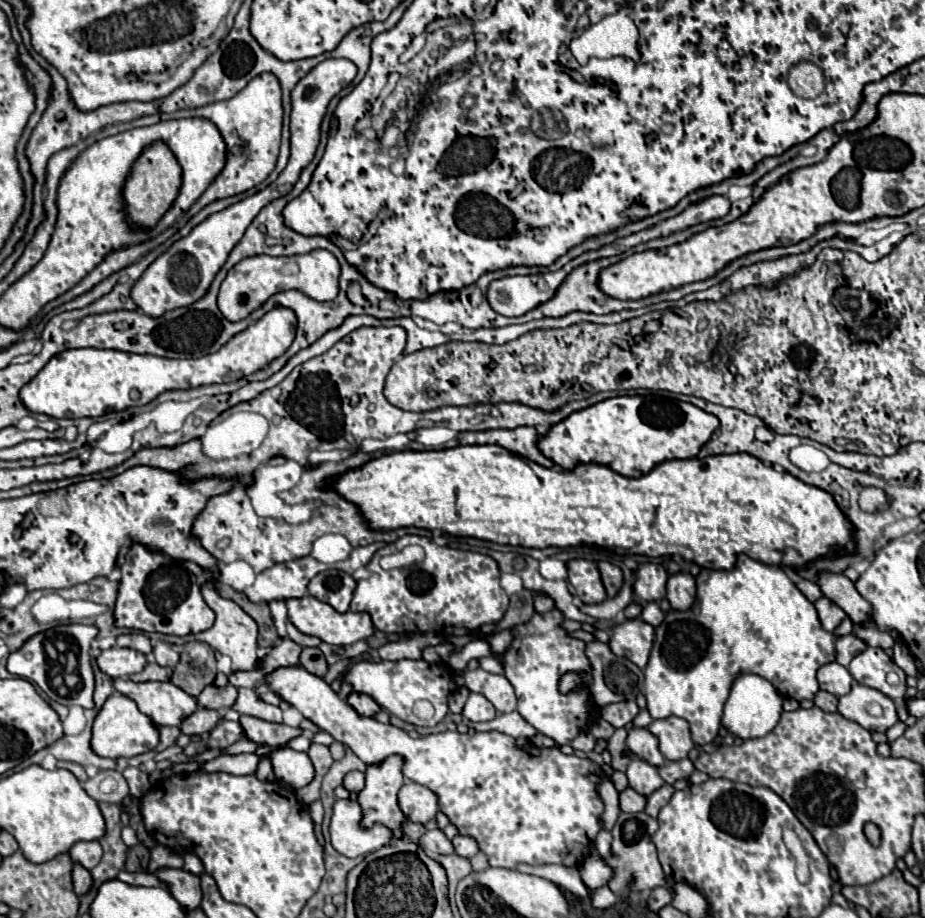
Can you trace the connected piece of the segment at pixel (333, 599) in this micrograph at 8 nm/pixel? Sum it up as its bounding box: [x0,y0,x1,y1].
[308,569,356,613]

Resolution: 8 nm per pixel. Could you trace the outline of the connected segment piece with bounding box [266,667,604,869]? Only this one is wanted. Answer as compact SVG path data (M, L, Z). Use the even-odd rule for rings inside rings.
M288 667L274 671L268 679L268 687L276 691L284 701L298 709L306 719L316 723L322 731L330 733L336 741L350 747L366 765L380 765L390 755L400 755L404 759L402 773L406 779L428 787L436 797L440 811L458 829L458 835L476 839L480 851L488 857L492 867L516 869L516 865L564 865L580 867L590 855L594 837L602 829L604 803L598 797L596 783L596 763L582 759L578 755L564 755L558 747L518 747L516 741L504 733L458 733L444 731L436 735L426 735L412 739L406 731L374 721L372 717L360 717L346 701L342 701L328 683L320 677L308 673L304 667Z

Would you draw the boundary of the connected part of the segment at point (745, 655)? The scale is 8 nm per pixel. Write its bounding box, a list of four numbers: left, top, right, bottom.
[644,555,836,745]

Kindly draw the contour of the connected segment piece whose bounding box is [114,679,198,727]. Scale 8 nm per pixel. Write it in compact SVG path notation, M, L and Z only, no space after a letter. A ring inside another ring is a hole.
M114 679L114 689L130 697L138 705L138 709L144 715L148 715L158 727L180 725L186 717L190 717L198 709L196 699L172 683L160 681L132 683Z

